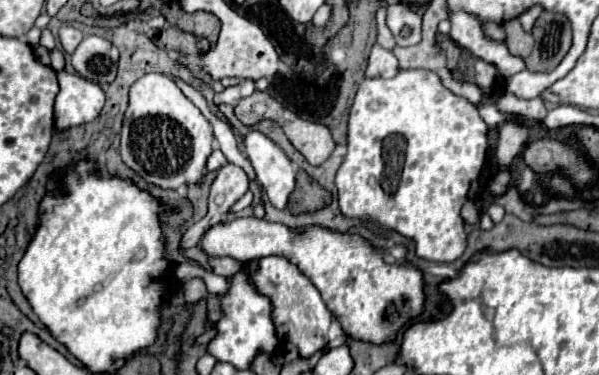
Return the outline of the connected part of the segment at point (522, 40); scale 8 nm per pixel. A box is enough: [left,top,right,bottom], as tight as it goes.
[503,18,533,58]

